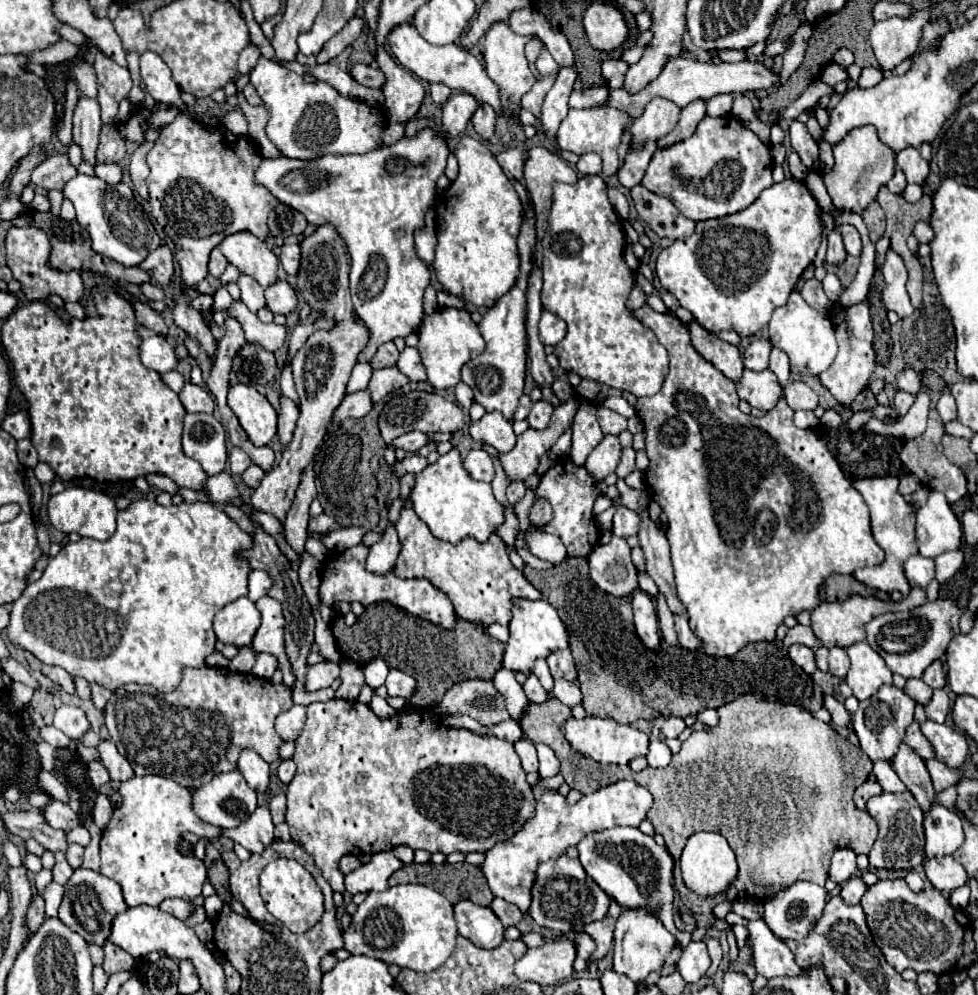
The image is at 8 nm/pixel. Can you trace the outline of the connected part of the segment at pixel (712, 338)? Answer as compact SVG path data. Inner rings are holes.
M697 320L689 322L689 332L691 332L691 342L695 350L705 360L709 360L717 370L721 370L731 380L737 380L741 376L743 360L737 346L717 338L711 330L697 324Z

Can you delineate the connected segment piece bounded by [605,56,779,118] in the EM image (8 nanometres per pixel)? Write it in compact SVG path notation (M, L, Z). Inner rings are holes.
M677 56L677 58L671 58L663 72L659 74L657 80L653 80L645 90L641 90L639 94L631 96L625 92L625 88L617 88L617 90L611 90L611 96L609 100L605 102L607 106L613 106L613 108L619 108L619 110L625 110L629 116L637 118L641 116L645 104L655 98L655 96L663 96L663 98L669 98L673 100L677 106L687 106L689 102L701 98L701 100L709 100L717 94L723 94L723 92L729 92L729 94L743 94L743 92L755 92L755 90L767 90L771 88L773 84L779 82L779 74L765 66L763 62L751 62L751 60L743 60L743 62L735 62L735 64L727 64L727 62L699 62L699 60L693 60L693 58L683 58L683 56Z

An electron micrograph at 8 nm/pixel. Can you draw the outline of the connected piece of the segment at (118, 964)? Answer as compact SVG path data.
M107 942L105 944L105 962L103 962L103 970L107 976L111 976L113 972L119 972L119 970L131 970L133 968L133 958L117 948L115 944Z

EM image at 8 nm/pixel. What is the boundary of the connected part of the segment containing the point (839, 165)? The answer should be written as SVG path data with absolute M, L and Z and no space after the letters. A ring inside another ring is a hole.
M871 124L851 130L847 138L833 148L833 156L835 156L835 168L833 172L823 174L823 180L833 204L837 208L845 208L851 212L861 212L863 208L867 208L875 200L879 188L887 184L897 170L895 164L897 152L887 144L881 144L877 130Z

